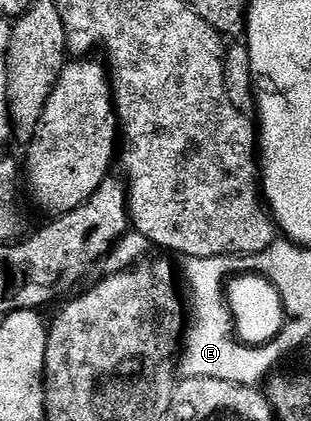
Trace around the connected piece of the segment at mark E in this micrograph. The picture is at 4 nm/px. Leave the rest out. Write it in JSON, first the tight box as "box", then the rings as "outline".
{"box":[181,258,288,387],"outline":[[[183,258],[181,264],[182,281],[183,278],[187,281],[187,290],[191,293],[189,321],[181,343],[182,377],[216,378],[238,386],[258,387],[288,354],[279,350],[274,342],[267,345],[244,345],[233,333],[232,315],[225,293],[232,263],[227,258]]]}

